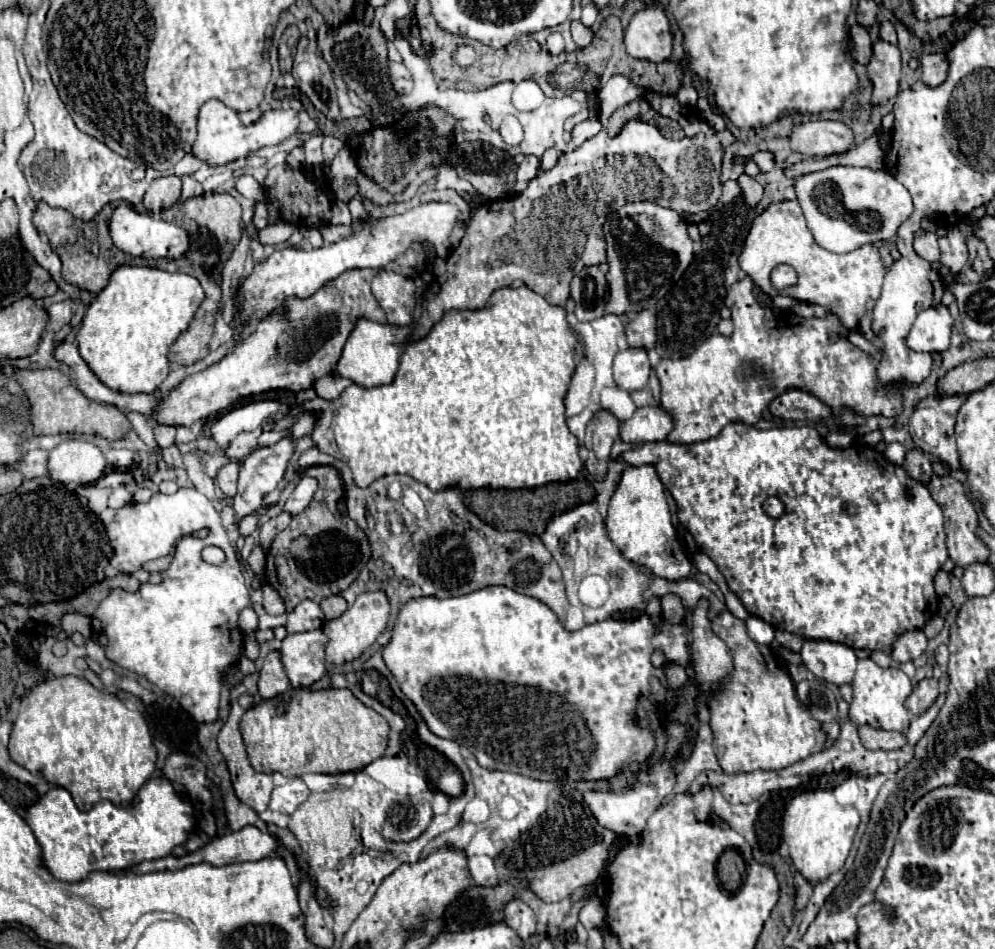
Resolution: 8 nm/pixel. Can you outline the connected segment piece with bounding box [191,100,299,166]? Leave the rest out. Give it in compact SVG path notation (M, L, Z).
M209 100L201 106L199 110L199 136L193 144L193 156L211 164L211 166L223 166L229 162L235 162L239 158L245 158L265 146L275 146L281 144L283 140L291 138L299 126L299 112L289 108L289 110L267 110L261 114L261 118L245 126L239 122L237 114L221 104L219 100Z

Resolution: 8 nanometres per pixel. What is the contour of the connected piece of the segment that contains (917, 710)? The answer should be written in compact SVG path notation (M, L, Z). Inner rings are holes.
M925 678L917 684L917 688L911 692L911 696L905 700L905 706L909 708L911 714L919 716L923 714L937 698L939 690L937 690L937 680L935 678Z

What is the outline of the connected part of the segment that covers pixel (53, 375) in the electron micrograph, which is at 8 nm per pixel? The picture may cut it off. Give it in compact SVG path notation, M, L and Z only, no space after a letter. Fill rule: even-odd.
M17 370L15 380L23 386L31 402L31 424L35 434L95 434L107 440L121 440L131 430L129 420L117 406L85 398L61 370Z

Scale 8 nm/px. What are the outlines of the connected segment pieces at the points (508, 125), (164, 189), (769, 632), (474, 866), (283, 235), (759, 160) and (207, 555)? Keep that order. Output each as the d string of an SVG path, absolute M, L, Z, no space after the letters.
M505 116L503 122L501 122L499 132L501 132L503 140L507 144L511 144L511 146L521 144L521 140L523 140L523 128L521 128L521 124L519 124L519 120L515 116Z
M177 176L157 178L145 192L143 206L149 212L161 212L165 208L171 208L179 200L179 196L181 196L181 178Z
M757 616L747 618L747 632L757 644L771 644L771 640L775 636L775 628Z
M471 856L469 872L477 886L493 886L499 882L499 874L495 870L495 862L489 856Z
M279 222L279 224L273 224L273 226L259 230L259 242L263 246L267 246L267 244L273 246L273 244L285 242L291 234L293 234L293 226L289 222Z
M755 152L751 156L751 160L759 166L761 172L769 172L775 166L775 160L773 160L773 154L771 152Z
M208 546L204 548L201 556L205 562L209 562L209 564L215 564L215 566L223 564L226 559L224 552L220 548L215 546Z

